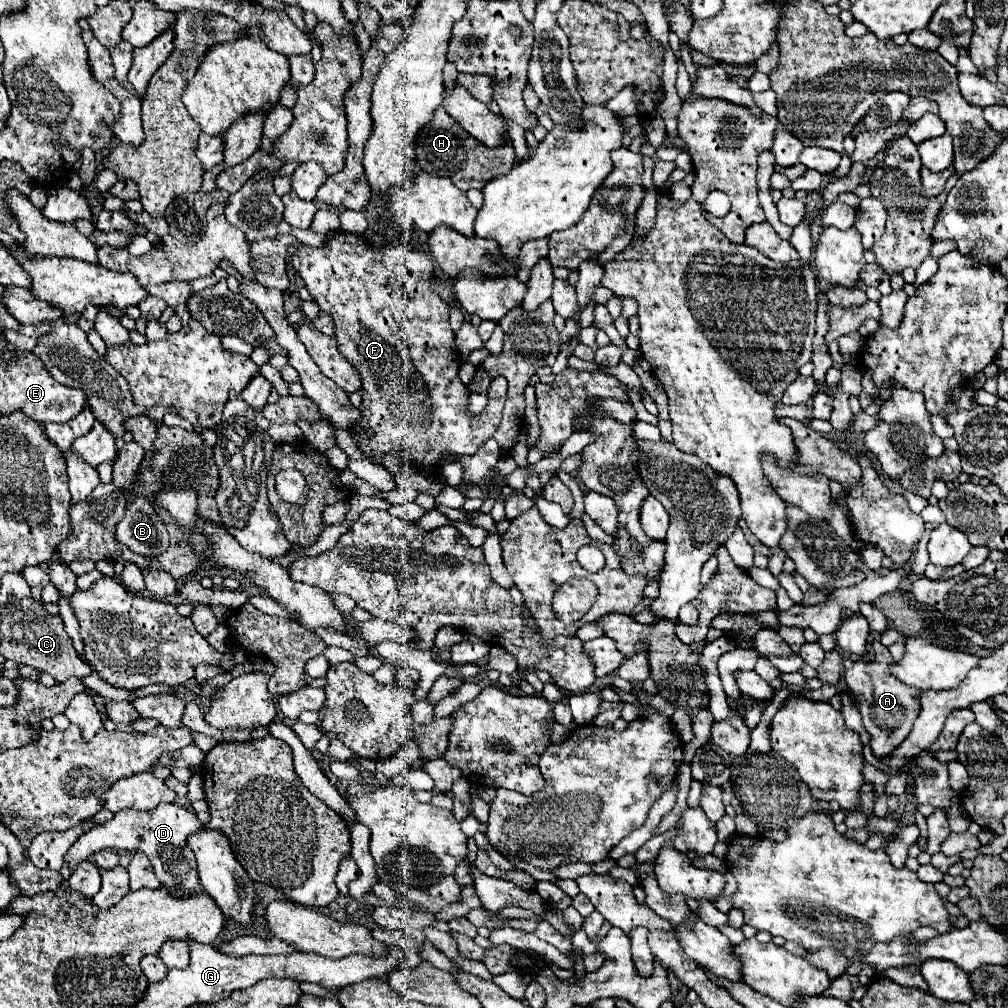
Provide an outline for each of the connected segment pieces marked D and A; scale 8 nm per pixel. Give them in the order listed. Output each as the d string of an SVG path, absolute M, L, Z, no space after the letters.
M159 804L155 810L149 812L137 812L137 810L121 810L117 812L109 822L93 826L89 832L81 834L75 844L69 848L69 854L63 858L61 874L67 876L67 870L73 870L81 862L87 860L91 854L111 848L111 850L143 850L147 858L151 860L151 866L155 870L155 876L161 880L161 884L167 888L171 896L177 898L189 898L197 894L199 888L199 874L197 874L197 862L193 850L187 846L187 836L193 832L199 832L199 828L205 828L195 812L189 808L177 806L177 804Z
M873 642L871 660L857 660L845 670L845 682L847 682L849 690L859 700L863 726L871 734L869 746L873 748L873 754L877 758L889 756L889 752L893 752L893 748L897 748L897 744L901 744L907 738L915 718L919 716L919 692L917 692L917 688L907 686L901 680L897 680L889 672L891 664L893 664L891 652L883 644Z

